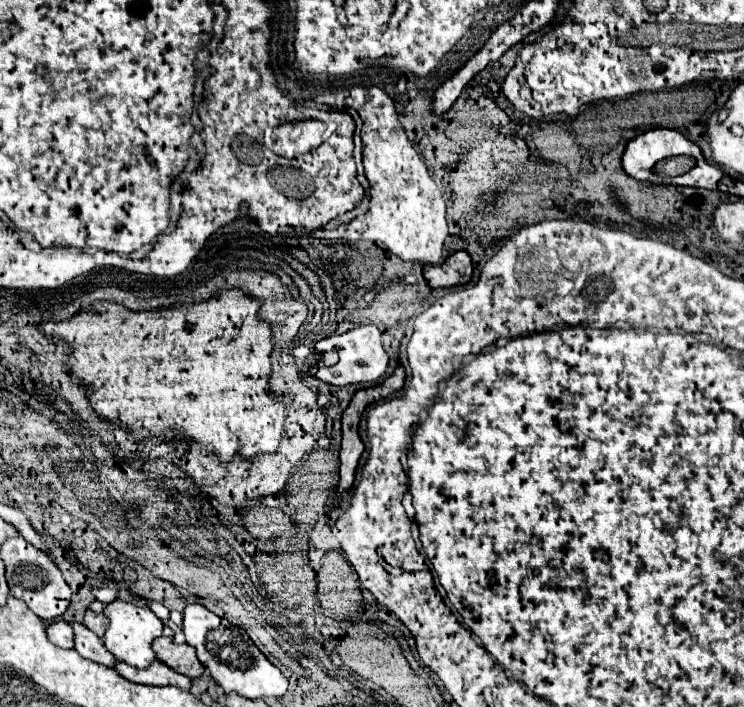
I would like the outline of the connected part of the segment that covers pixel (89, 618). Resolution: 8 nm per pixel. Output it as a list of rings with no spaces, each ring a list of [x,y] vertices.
[[[86,612],[86,616],[84,616],[84,626],[86,626],[88,630],[92,630],[98,638],[102,638],[104,632],[106,632],[106,628],[108,628],[108,620],[106,620],[102,614]]]

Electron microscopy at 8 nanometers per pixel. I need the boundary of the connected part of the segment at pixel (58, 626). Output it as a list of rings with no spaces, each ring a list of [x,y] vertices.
[[[54,620],[52,624],[46,626],[46,636],[52,644],[60,648],[72,648],[74,646],[74,634],[72,628],[64,620]]]

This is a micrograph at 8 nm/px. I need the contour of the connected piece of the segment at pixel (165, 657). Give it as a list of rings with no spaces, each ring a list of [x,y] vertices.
[[[160,636],[152,642],[152,650],[158,654],[156,658],[166,662],[172,670],[188,676],[188,678],[198,678],[204,672],[204,666],[196,658],[196,652],[188,644],[178,644],[174,638]]]

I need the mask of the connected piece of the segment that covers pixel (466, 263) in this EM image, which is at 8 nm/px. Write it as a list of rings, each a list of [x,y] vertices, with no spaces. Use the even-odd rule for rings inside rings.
[[[454,252],[440,266],[426,266],[424,278],[432,288],[450,288],[458,284],[468,284],[472,278],[472,260],[466,252]]]

